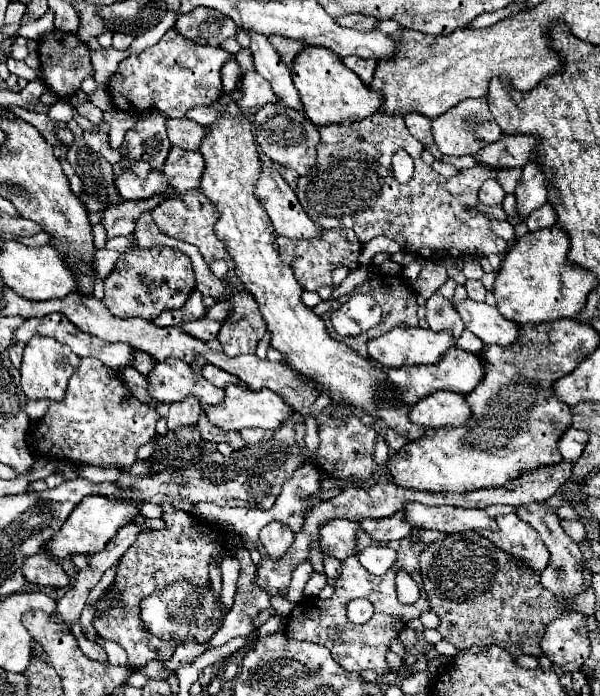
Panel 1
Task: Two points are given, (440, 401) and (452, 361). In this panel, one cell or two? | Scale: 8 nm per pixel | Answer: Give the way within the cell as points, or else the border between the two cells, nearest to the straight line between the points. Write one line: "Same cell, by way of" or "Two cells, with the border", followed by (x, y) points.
Two cells, with the border (412, 405), (441, 390), (456, 392), (465, 396)

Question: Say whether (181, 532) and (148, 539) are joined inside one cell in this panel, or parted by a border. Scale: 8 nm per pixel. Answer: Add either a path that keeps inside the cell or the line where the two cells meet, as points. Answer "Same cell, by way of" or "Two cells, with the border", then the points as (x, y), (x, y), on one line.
Same cell, by way of (165, 540)

